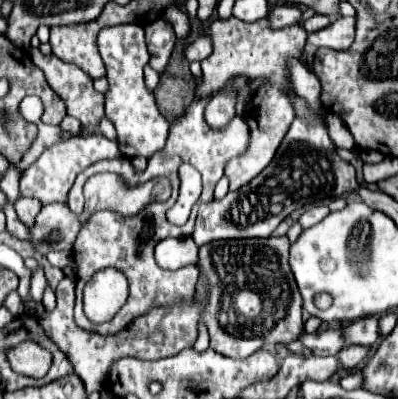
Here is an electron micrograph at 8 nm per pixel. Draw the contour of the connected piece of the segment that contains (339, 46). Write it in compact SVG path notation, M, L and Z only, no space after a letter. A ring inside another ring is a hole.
M339 17L325 29L311 33L307 37L307 45L305 45L301 61L309 65L311 57L315 55L315 49L331 47L335 51L345 51L351 47L353 41L355 41L355 17Z

